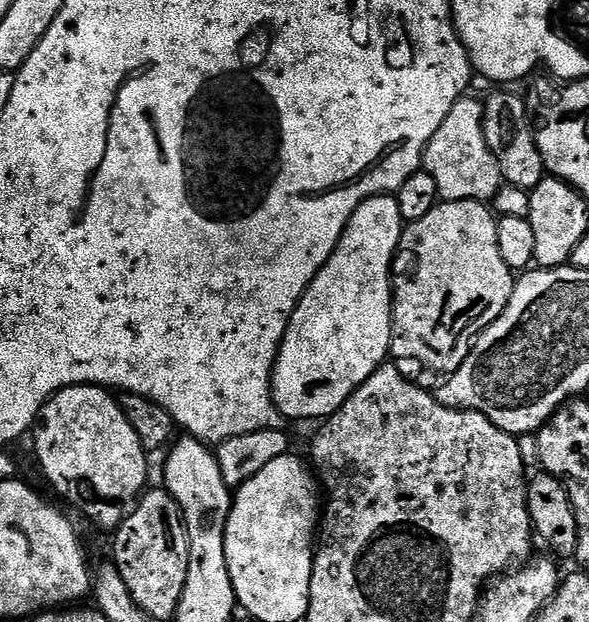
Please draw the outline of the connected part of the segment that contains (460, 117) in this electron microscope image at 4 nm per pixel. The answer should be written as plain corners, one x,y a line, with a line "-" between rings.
473,95
459,99
448,111
448,119
440,123
436,135
422,157
422,169
432,175
436,191
442,201
493,202
504,182
496,155
492,155
490,144
484,139
484,105

